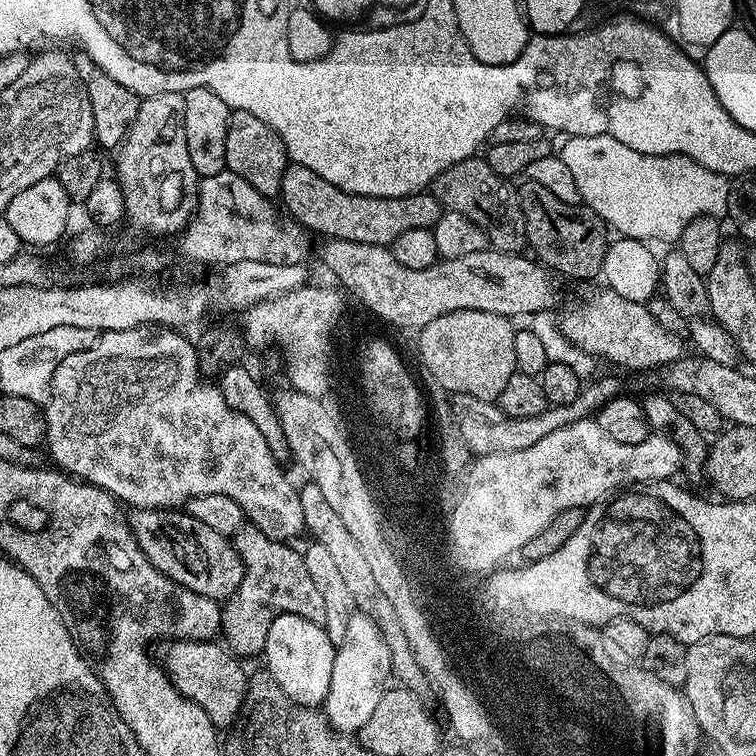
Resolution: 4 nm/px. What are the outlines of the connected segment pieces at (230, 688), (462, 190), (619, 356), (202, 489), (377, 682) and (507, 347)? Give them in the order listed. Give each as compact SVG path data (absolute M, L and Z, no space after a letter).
M173 640L167 645L162 659L162 667L172 684L187 700L202 706L206 718L217 730L231 729L237 723L236 715L241 715L246 704L249 673L239 659L228 651L223 643L212 640Z
M479 155L467 156L462 162L442 170L438 178L432 180L430 191L441 209L470 218L470 222L478 225L488 235L488 243L495 251L513 254L525 251L528 235L517 185L511 179L494 174L487 159Z
M607 286L601 289L593 294L592 300L581 302L580 312L568 312L560 320L565 338L574 347L592 356L601 356L620 368L634 368L638 372L646 368L659 370L685 355L686 349L680 345L681 337L657 322L647 303L630 302L630 298L614 294Z
M131 328L130 330L122 330L121 332L101 332L99 333L96 343L91 344L86 350L82 350L78 354L70 354L70 358L62 358L59 368L54 370L54 378L52 379L52 395L46 401L44 408L44 417L46 418L46 449L52 455L51 463L57 469L63 470L65 473L71 474L75 479L83 480L86 484L97 484L103 492L109 492L111 496L115 496L121 505L127 506L129 509L133 508L162 508L165 510L176 510L181 506L187 505L188 501L194 496L201 496L202 494L226 494L230 498L234 498L234 502L238 502L238 506L242 506L245 517L258 529L262 530L262 534L271 536L273 538L292 538L288 536L296 536L299 532L305 531L304 515L302 514L302 502L300 501L300 494L297 485L292 485L288 481L288 476L283 472L281 461L274 458L274 454L270 454L270 446L266 446L266 438L262 438L262 430L258 430L258 426L254 426L254 422L250 422L250 418L246 418L241 412L235 412L230 406L226 406L226 398L222 398L219 387L215 383L209 382L202 375L200 367L198 366L198 358L196 357L196 345L190 339L187 340L187 335L181 334L176 330L137 330Z
M354 614L346 626L346 638L336 645L334 667L330 674L330 689L322 705L322 711L336 732L357 733L378 707L378 698L389 687L393 675L390 650L384 641L379 623L368 614Z
M454 310L450 314L442 314L442 318L434 318L434 322L430 322L426 327L419 329L418 336L420 341L417 342L416 348L420 351L420 360L424 363L424 368L448 391L448 394L457 396L473 396L479 400L490 400L493 402L499 401L502 390L506 386L506 382L510 382L510 378L516 373L516 359L514 358L514 338L516 337L517 329L512 328L513 321L509 317L502 314L490 314L486 310Z

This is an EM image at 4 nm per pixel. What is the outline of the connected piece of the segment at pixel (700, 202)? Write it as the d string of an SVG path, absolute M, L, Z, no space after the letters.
M570 136L563 141L564 149L558 155L566 162L574 182L578 186L581 201L600 215L601 220L613 233L629 240L672 240L679 241L682 230L699 216L727 217L729 177L720 172L706 170L688 156L655 156L638 154L630 146L622 146L618 138L609 136Z

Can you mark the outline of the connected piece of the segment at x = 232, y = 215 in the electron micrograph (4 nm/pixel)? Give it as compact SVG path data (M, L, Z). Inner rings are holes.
M227 170L210 174L199 181L196 190L196 211L192 213L192 219L178 236L180 252L188 260L197 260L200 264L216 264L215 266L238 262L304 264L308 256L307 242L299 236L299 231L291 232L286 225L280 224L276 212L273 201L254 190L244 178L238 178L238 174Z

